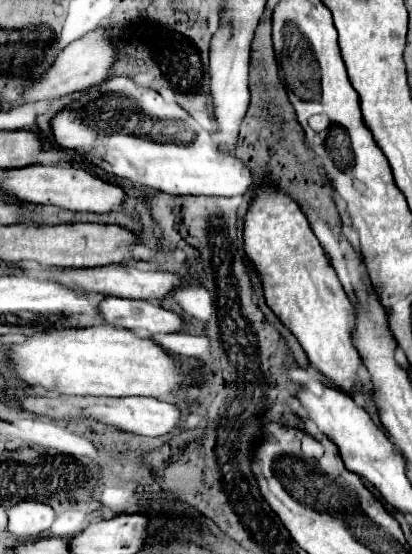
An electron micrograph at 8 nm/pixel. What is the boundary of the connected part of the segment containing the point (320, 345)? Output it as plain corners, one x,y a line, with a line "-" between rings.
267,185
257,189
245,215
245,253
261,275
267,305
293,331
327,383
349,395
361,393
359,369
363,359
353,343
355,307
345,295
307,217
291,197

